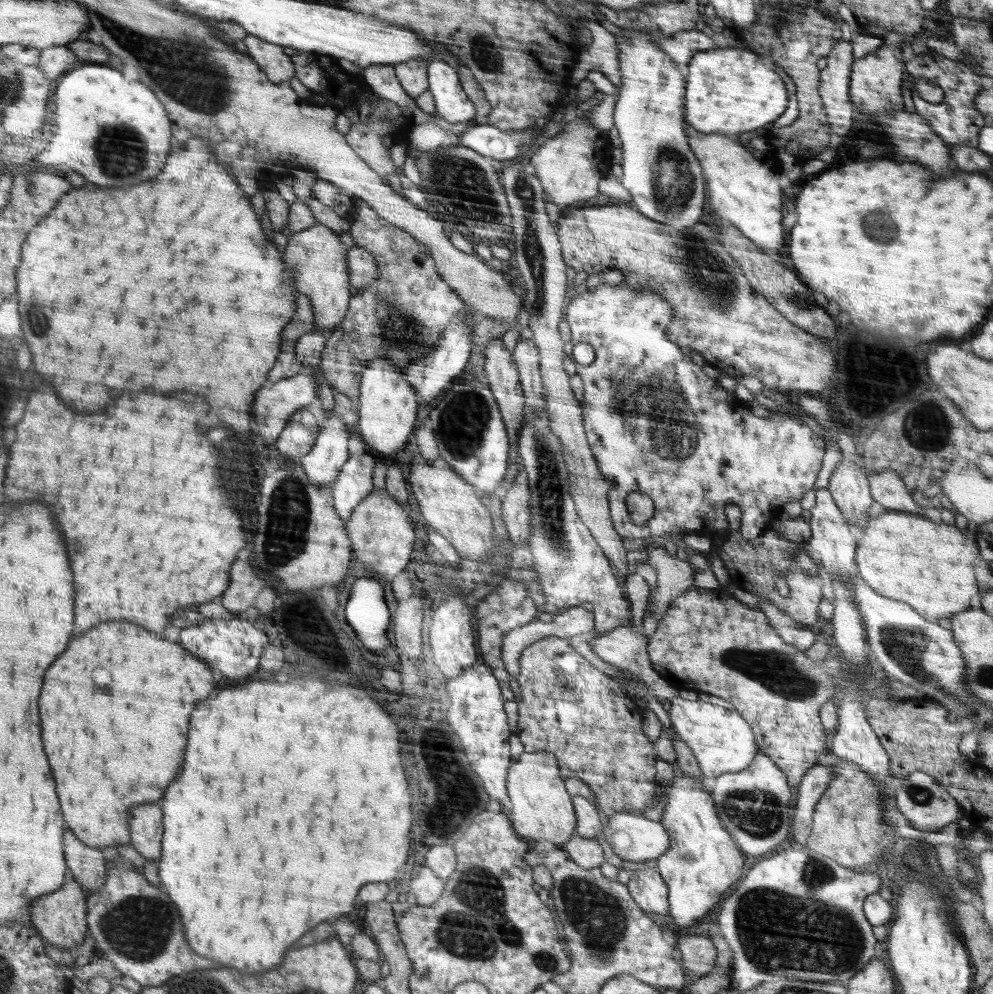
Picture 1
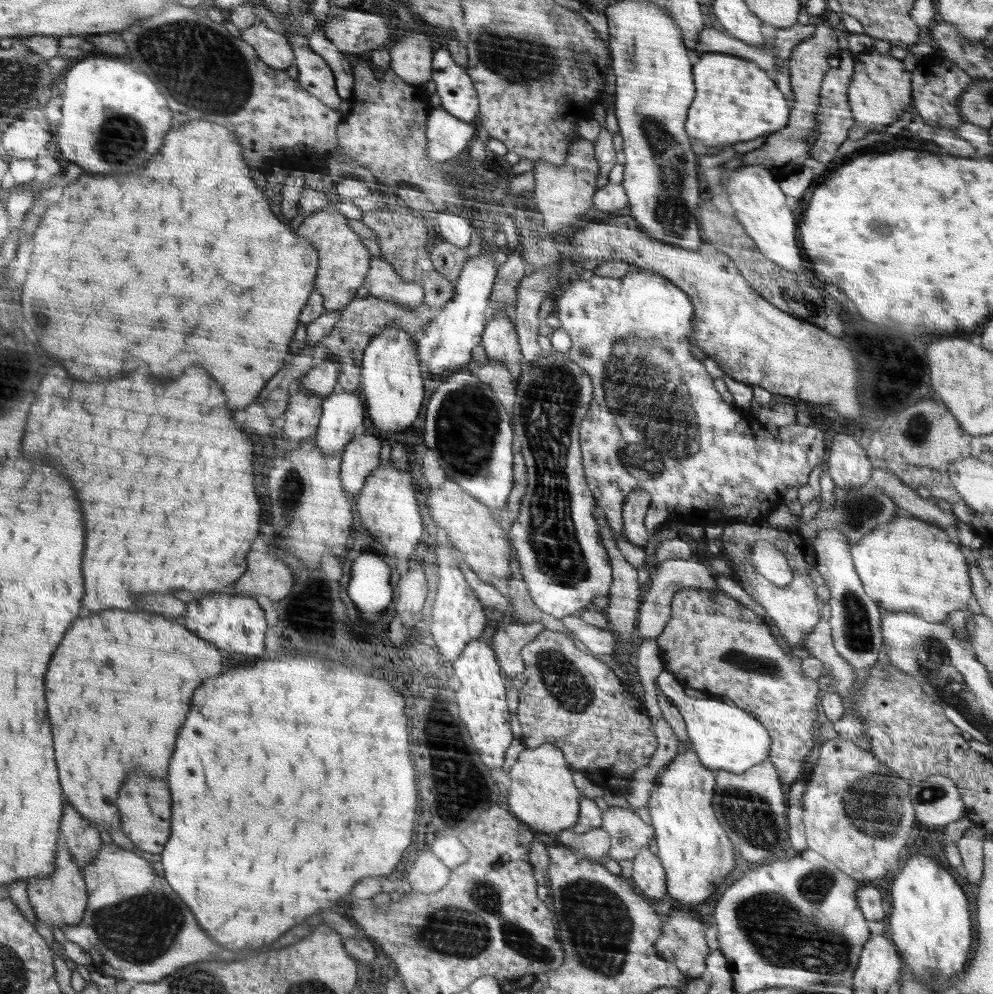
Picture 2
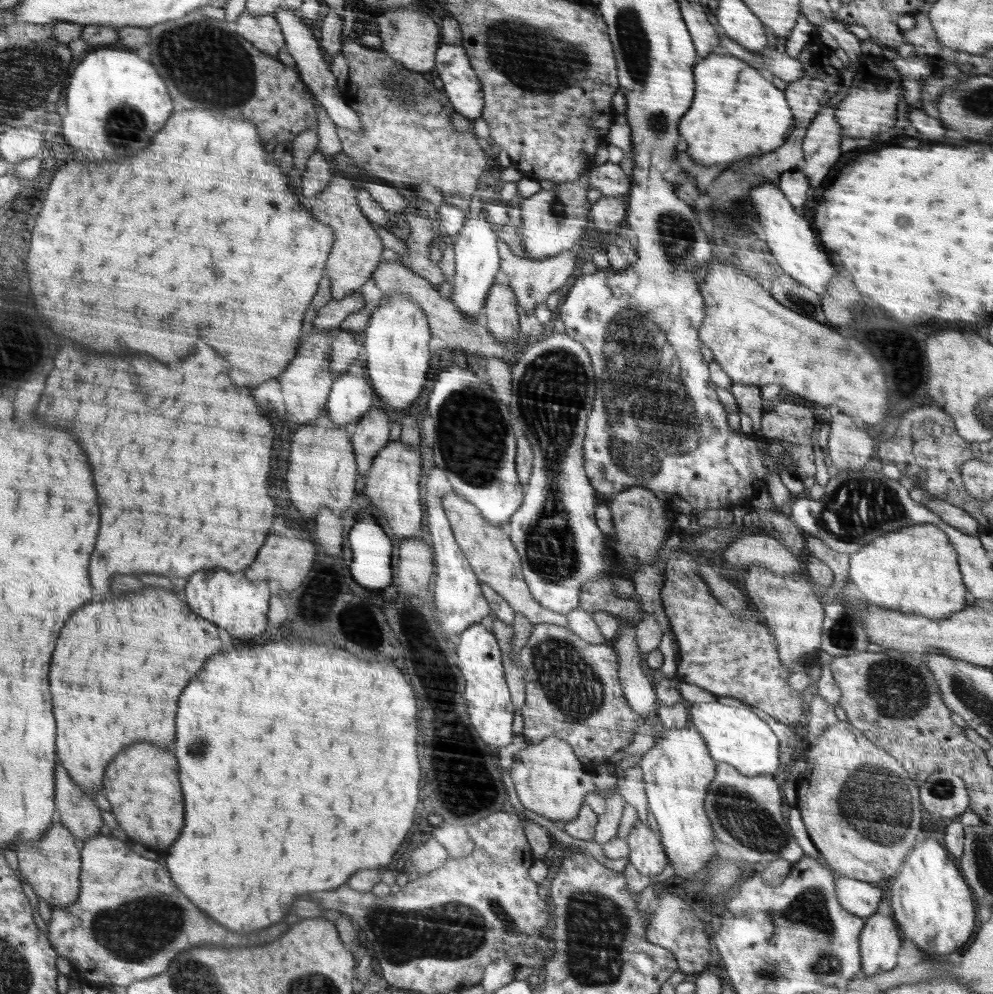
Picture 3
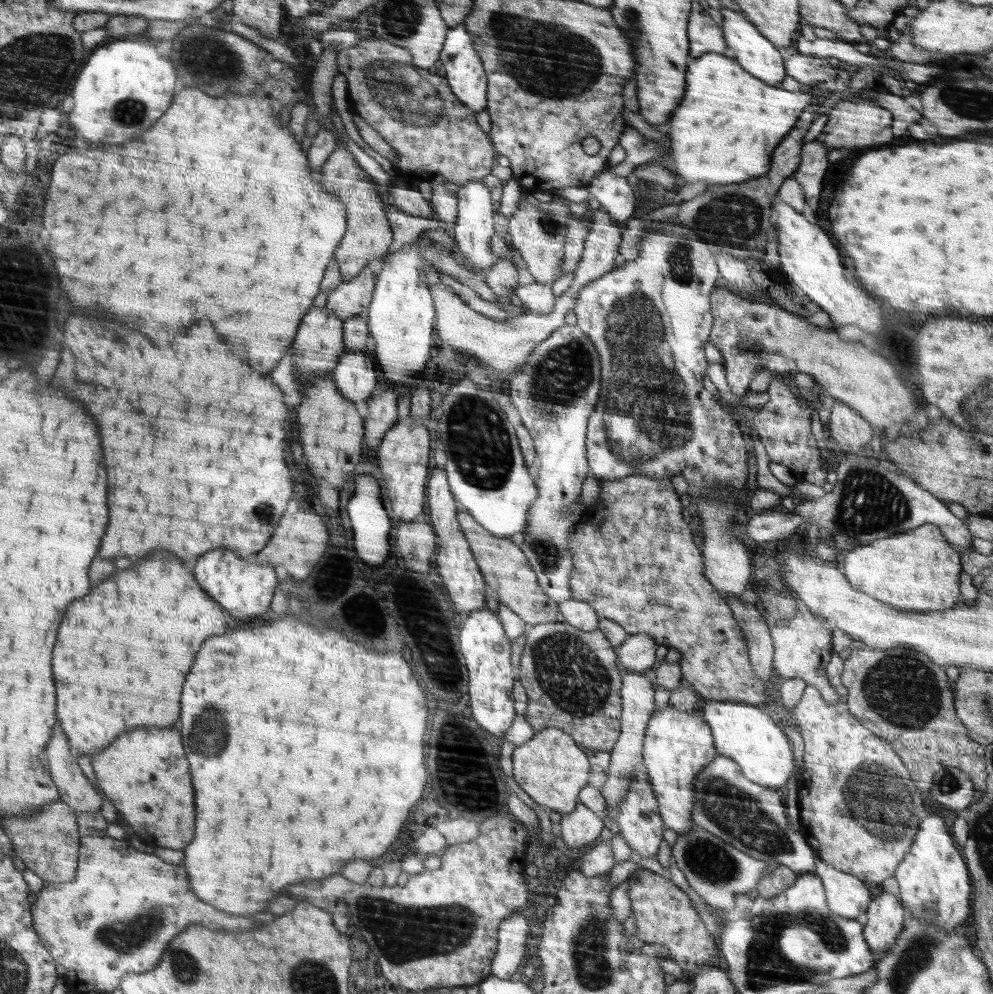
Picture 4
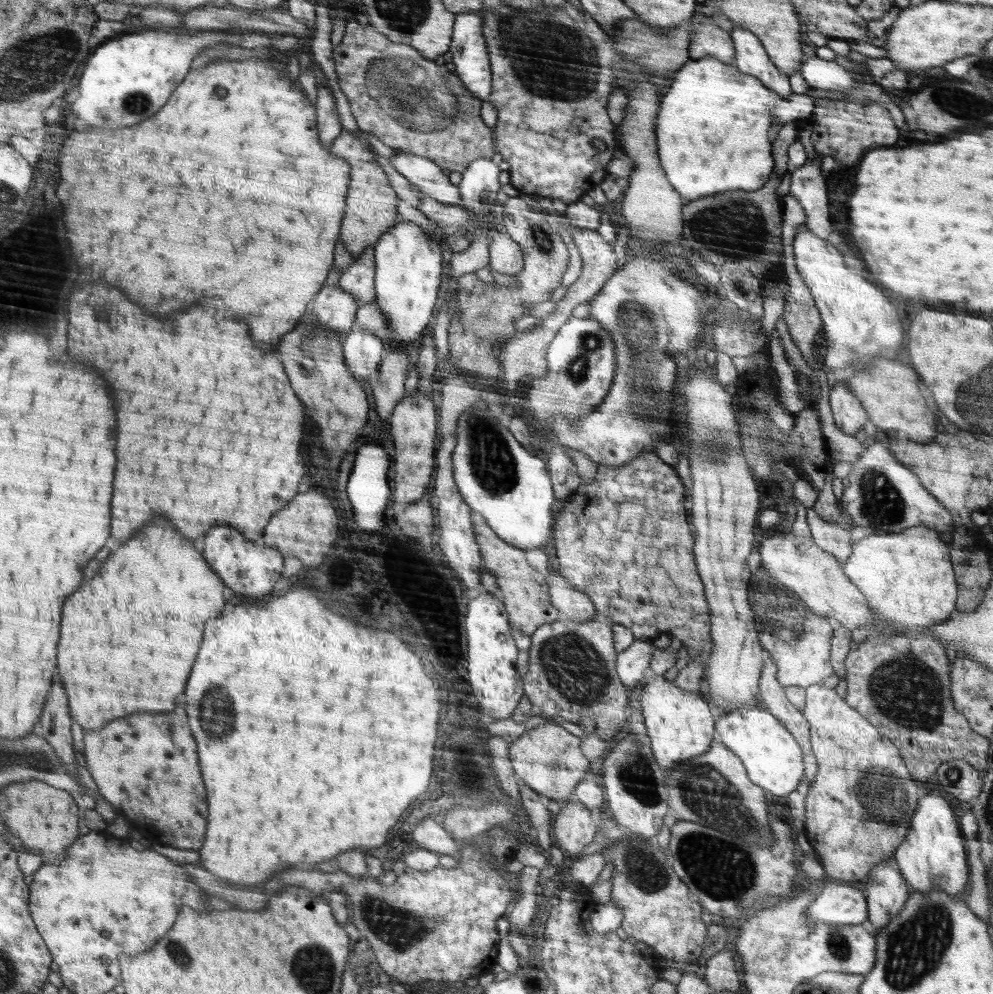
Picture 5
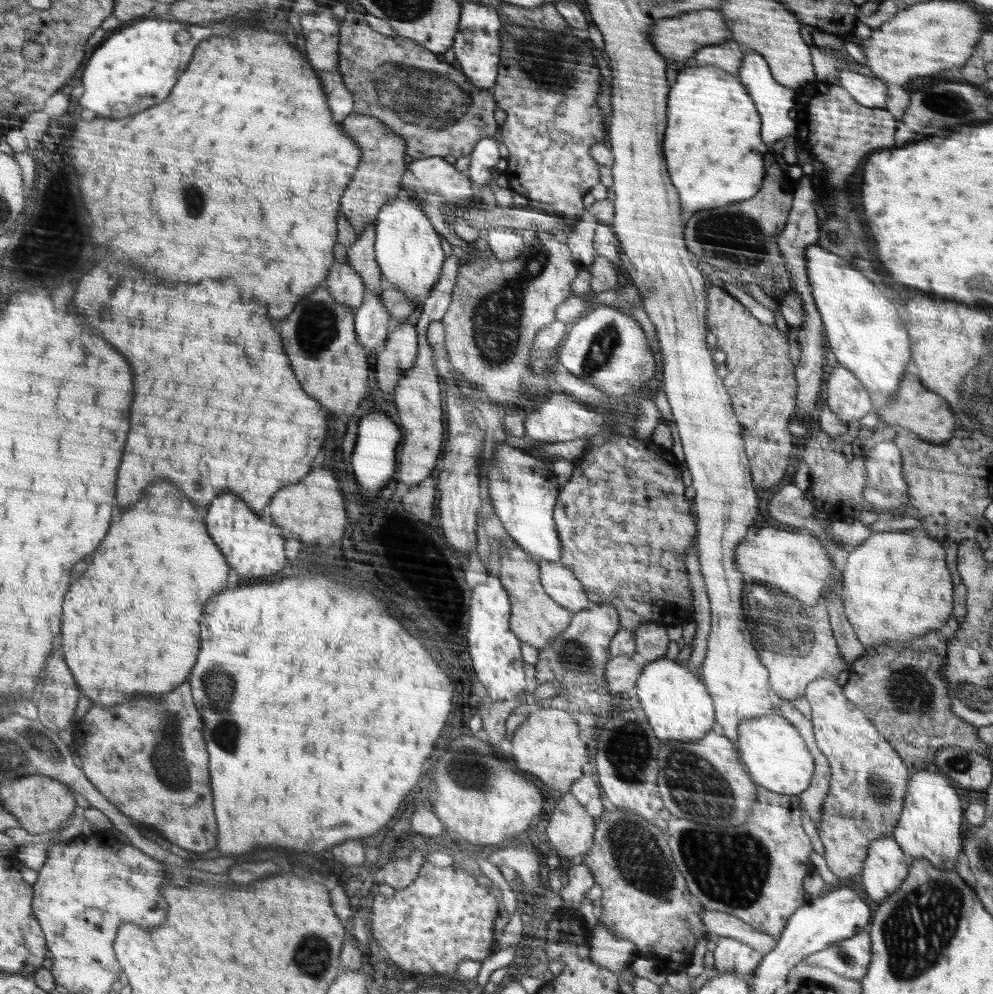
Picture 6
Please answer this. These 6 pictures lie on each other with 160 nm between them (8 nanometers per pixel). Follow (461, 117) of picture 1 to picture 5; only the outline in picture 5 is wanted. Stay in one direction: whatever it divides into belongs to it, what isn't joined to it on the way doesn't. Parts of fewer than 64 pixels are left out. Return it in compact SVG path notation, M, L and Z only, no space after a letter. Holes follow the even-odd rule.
M480 11L466 12L456 16L456 24L453 26L453 42L451 68L461 82L469 88L470 93L483 102L488 100L492 92L491 88L491 64L486 48L486 39L482 34L483 16Z

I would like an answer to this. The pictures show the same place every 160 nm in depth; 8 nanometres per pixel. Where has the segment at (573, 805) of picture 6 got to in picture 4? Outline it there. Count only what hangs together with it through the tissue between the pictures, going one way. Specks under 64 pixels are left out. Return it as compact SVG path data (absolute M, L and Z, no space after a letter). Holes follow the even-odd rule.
M578 805L574 813L562 816L562 840L568 848L580 848L582 844L594 843L602 832L602 820L589 807Z

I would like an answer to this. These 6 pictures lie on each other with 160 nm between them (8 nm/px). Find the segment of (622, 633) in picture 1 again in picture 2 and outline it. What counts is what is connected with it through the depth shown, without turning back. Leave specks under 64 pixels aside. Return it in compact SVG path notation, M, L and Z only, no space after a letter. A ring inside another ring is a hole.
M578 613L561 618L561 621L590 652L612 656L617 654L618 638L613 631L586 624Z

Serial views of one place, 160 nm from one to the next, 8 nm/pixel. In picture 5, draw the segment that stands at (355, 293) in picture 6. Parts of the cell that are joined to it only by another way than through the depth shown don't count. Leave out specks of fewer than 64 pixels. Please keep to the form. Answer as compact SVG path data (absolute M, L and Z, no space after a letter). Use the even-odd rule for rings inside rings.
M327 284L316 294L308 306L308 312L312 313L326 333L340 334L343 342L354 325L358 308L354 295L346 293L337 284Z

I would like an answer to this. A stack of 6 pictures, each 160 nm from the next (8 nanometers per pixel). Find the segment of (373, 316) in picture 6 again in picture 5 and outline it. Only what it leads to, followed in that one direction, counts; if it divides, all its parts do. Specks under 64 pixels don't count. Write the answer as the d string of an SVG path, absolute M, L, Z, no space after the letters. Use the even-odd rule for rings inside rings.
M354 322L344 343L345 363L353 378L374 379L386 350L376 332L362 329Z

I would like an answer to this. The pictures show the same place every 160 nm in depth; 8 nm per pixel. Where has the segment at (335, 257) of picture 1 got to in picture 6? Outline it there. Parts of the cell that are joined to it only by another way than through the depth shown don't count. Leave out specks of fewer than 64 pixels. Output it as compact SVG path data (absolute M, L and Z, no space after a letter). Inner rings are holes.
M356 112L349 115L341 122L341 128L350 138L361 147L361 164L357 166L357 172L353 180L346 188L344 198L342 198L342 216L346 217L348 224L356 236L370 226L376 224L377 217L383 206L389 200L395 200L399 196L400 178L406 170L404 156L406 156L405 138L383 126L377 118L369 114L359 114Z

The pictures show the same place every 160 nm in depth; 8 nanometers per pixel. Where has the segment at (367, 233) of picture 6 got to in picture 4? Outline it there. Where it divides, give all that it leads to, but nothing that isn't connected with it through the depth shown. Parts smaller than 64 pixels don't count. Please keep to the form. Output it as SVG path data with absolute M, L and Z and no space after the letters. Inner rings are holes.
M367 266L350 282L341 282L328 295L328 311L341 316L342 321L369 311L375 288L374 272Z

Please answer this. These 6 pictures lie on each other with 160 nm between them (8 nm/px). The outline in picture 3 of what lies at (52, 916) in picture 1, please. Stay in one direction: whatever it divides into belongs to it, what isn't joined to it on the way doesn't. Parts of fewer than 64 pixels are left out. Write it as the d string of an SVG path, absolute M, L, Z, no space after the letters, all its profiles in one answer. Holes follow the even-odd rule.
M59 822L47 829L38 843L16 843L19 871L28 880L37 896L52 906L70 906L77 902L81 892L80 850L76 848L74 835Z

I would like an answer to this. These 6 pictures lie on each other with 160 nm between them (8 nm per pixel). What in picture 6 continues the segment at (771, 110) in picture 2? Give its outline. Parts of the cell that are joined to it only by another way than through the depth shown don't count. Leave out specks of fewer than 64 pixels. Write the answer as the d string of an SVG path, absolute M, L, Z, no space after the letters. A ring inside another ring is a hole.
M690 62L679 69L669 97L665 158L671 181L682 194L682 210L694 214L704 208L745 201L760 192L769 146L760 140L758 114L738 76L717 66Z

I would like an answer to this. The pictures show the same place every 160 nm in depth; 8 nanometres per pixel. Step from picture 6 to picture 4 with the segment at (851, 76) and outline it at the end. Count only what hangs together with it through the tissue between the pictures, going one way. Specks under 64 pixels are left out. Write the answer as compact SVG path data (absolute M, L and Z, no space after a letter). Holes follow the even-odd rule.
M808 54L790 56L785 62L788 74L803 85L832 84L836 79L838 69L826 61L826 58Z

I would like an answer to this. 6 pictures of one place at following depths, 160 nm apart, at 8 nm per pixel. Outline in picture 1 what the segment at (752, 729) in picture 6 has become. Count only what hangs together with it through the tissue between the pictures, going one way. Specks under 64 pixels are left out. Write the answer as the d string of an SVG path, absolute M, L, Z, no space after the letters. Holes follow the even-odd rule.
M679 695L668 701L670 708L667 713L671 726L690 750L693 750L703 777L707 780L712 781L726 772L740 772L756 758L759 746L749 722L741 714L699 699L682 699Z

